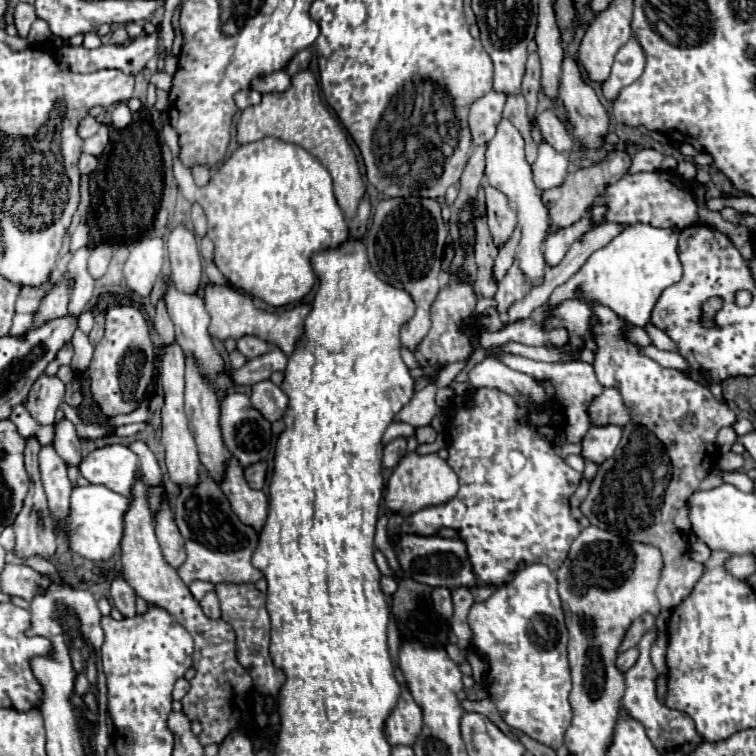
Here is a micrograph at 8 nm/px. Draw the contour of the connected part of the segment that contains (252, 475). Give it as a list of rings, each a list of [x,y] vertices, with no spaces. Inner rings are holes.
[[[262,462],[262,464],[252,464],[250,468],[246,468],[246,470],[244,470],[244,478],[246,478],[246,482],[248,482],[250,488],[262,490],[264,480],[266,480],[266,462]]]

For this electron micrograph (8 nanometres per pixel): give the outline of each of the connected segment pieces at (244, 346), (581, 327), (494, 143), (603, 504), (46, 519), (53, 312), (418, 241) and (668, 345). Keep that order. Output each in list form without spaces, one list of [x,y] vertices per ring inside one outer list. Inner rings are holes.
[[[242,336],[238,340],[238,350],[250,360],[250,358],[256,358],[256,356],[266,354],[270,350],[270,346],[264,340],[256,338],[256,336]]]
[[[568,298],[560,302],[546,318],[548,328],[566,328],[570,332],[570,342],[558,350],[576,356],[582,354],[584,344],[588,340],[594,340],[592,332],[594,324],[596,324],[596,314],[592,310],[592,304],[580,298]]]
[[[502,120],[498,124],[496,136],[490,140],[490,146],[486,152],[486,178],[488,178],[490,186],[498,188],[500,192],[504,192],[508,196],[510,208],[516,212],[518,226],[522,230],[520,252],[518,252],[520,270],[532,286],[540,286],[544,282],[544,272],[546,272],[542,244],[544,244],[548,228],[550,228],[550,218],[548,218],[548,208],[544,206],[544,202],[540,198],[540,190],[536,188],[536,184],[532,180],[532,168],[524,158],[524,138],[508,120]]]
[[[594,304],[594,308],[598,308],[598,316],[606,320],[606,328],[602,328],[602,332],[598,332],[596,336],[598,352],[594,360],[594,370],[604,388],[616,388],[622,394],[622,400],[630,410],[630,422],[622,428],[622,440],[614,456],[598,468],[594,482],[590,484],[590,494],[582,502],[580,510],[592,526],[614,532],[626,540],[654,546],[662,552],[664,566],[656,596],[662,608],[676,608],[692,592],[694,584],[704,572],[704,566],[690,558],[690,544],[676,528],[674,516],[716,466],[716,434],[720,428],[734,424],[736,414],[724,402],[718,402],[706,386],[686,378],[680,370],[660,366],[658,362],[642,356],[640,348],[630,348],[630,344],[618,344],[618,340],[614,340],[614,324],[618,324],[620,318],[614,316],[610,308],[604,308],[600,304]]]
[[[26,438],[26,448],[24,448],[24,464],[26,464],[26,472],[30,478],[30,490],[28,496],[24,500],[24,508],[18,514],[18,520],[14,522],[14,532],[16,532],[16,556],[18,558],[28,558],[34,554],[40,554],[44,558],[52,558],[56,552],[56,544],[58,544],[58,536],[56,536],[56,526],[54,526],[54,518],[50,516],[48,504],[46,504],[46,494],[40,482],[40,470],[38,470],[38,452],[40,452],[40,442],[36,438]]]
[[[62,280],[60,284],[56,284],[42,300],[40,304],[40,310],[38,314],[34,316],[34,322],[36,326],[42,326],[46,320],[54,320],[54,318],[62,318],[66,316],[66,308],[68,308],[68,294],[70,294],[70,288],[68,288],[68,282]]]
[[[388,198],[378,202],[372,226],[366,234],[366,250],[372,270],[378,278],[408,292],[416,304],[414,316],[402,326],[402,346],[416,350],[420,340],[430,330],[430,304],[440,292],[438,274],[442,250],[446,246],[448,228],[440,216],[440,204],[430,198]]]
[[[646,324],[644,326],[644,330],[646,330],[646,334],[650,336],[650,340],[652,340],[652,344],[656,346],[656,348],[660,348],[660,350],[668,350],[668,352],[676,352],[676,348],[674,348],[674,342],[660,330],[660,328],[656,328],[654,324]]]

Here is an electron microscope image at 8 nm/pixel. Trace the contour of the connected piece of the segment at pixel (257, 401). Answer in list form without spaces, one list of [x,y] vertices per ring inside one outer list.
[[[270,380],[254,384],[250,400],[252,400],[254,408],[258,408],[262,412],[262,416],[266,416],[266,420],[270,420],[270,422],[280,420],[288,408],[288,396]]]

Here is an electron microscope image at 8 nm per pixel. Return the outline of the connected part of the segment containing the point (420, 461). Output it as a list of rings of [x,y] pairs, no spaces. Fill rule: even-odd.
[[[410,452],[406,454],[400,464],[394,468],[388,488],[386,488],[386,508],[390,512],[398,512],[402,516],[410,516],[426,506],[438,506],[448,500],[452,500],[458,492],[458,476],[454,470],[442,460],[438,454],[418,454]]]

